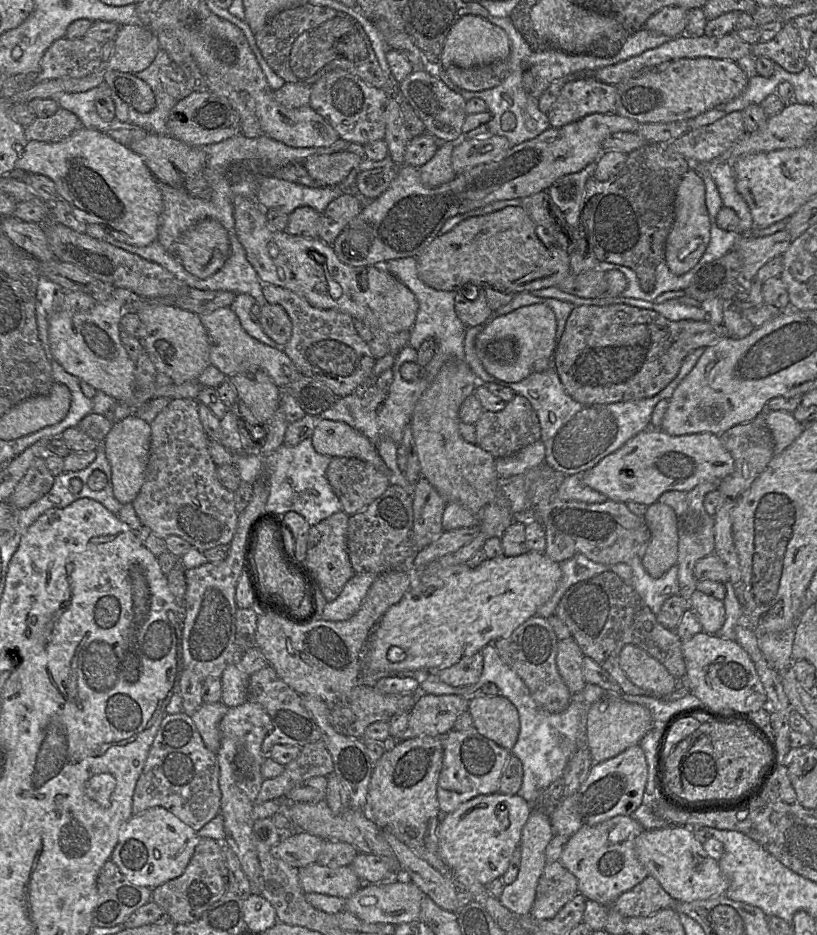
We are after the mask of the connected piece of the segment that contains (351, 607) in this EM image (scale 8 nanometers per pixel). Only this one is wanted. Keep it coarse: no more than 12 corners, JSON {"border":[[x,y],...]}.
{"border":[[356,573],[320,616],[345,621],[378,575]]}

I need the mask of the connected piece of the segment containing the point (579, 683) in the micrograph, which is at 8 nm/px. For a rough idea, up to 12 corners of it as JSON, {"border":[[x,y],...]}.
{"border":[[572,637],[558,640],[556,665],[573,696],[586,685],[583,653]]}

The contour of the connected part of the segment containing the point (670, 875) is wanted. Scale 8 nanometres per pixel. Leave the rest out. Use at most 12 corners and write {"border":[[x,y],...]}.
{"border":[[690,828],[643,830],[635,850],[676,902],[726,892]]}

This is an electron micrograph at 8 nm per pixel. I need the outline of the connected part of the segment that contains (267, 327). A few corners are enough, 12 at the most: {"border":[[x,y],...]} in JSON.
{"border":[[266,303],[259,323],[274,342],[286,346],[292,322],[285,309]]}

